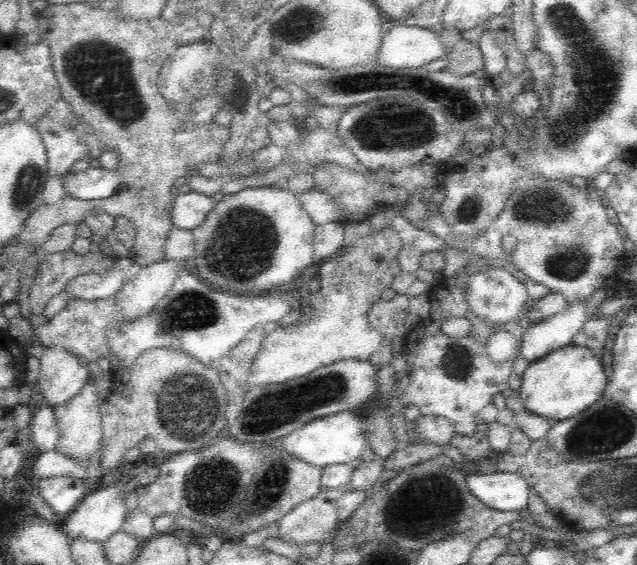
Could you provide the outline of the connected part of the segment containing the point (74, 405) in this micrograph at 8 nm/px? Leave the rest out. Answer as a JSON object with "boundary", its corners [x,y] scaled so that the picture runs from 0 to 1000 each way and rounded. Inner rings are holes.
{"boundary":[[[140,676],[118,703],[104,715],[82,720],[85,724],[86,745],[91,756],[91,779],[86,789],[89,802],[119,814],[143,809],[157,795],[160,779],[160,745],[155,724],[155,708],[149,683]]]}

